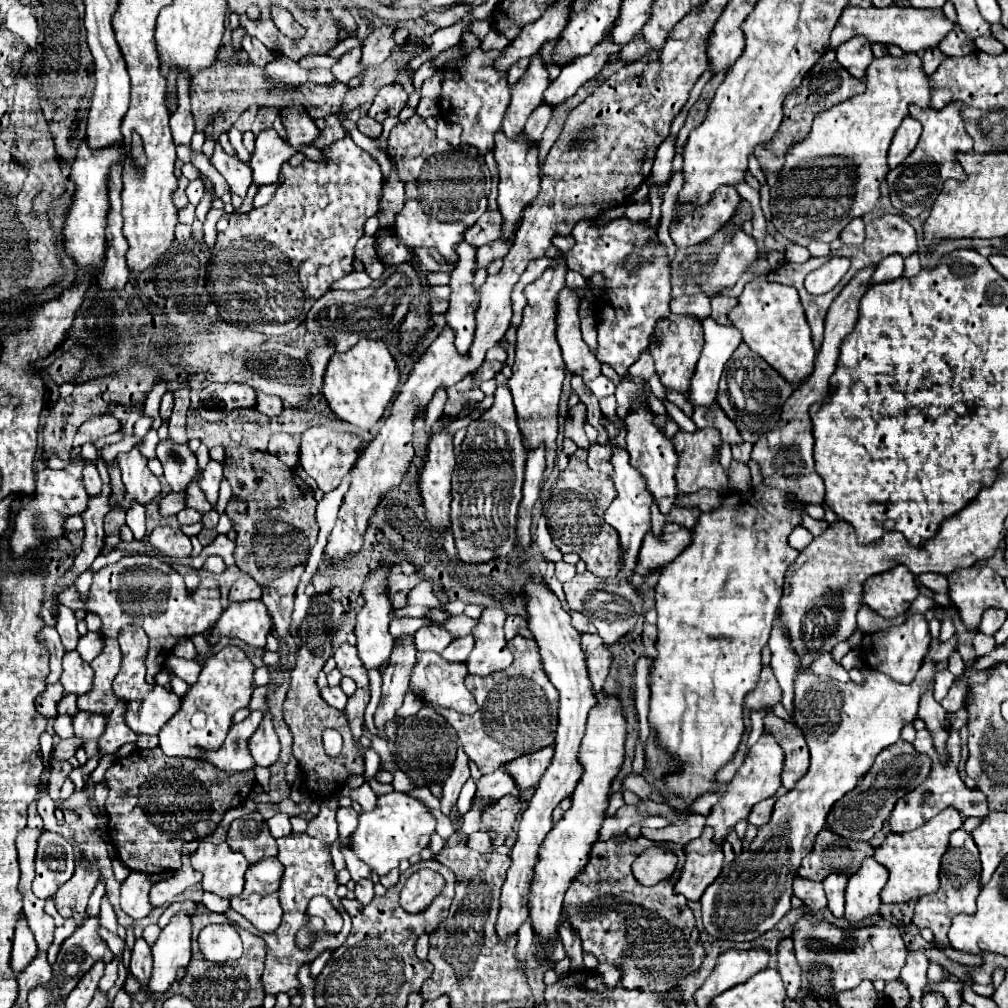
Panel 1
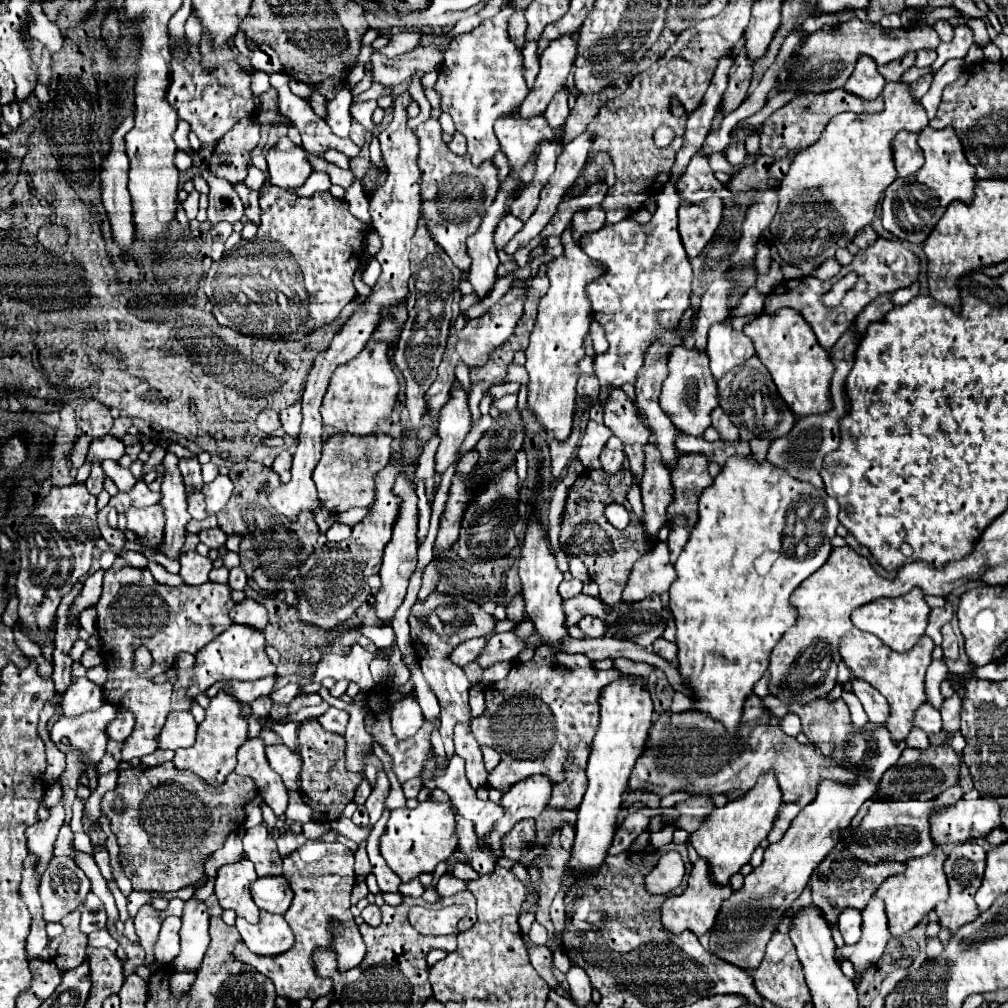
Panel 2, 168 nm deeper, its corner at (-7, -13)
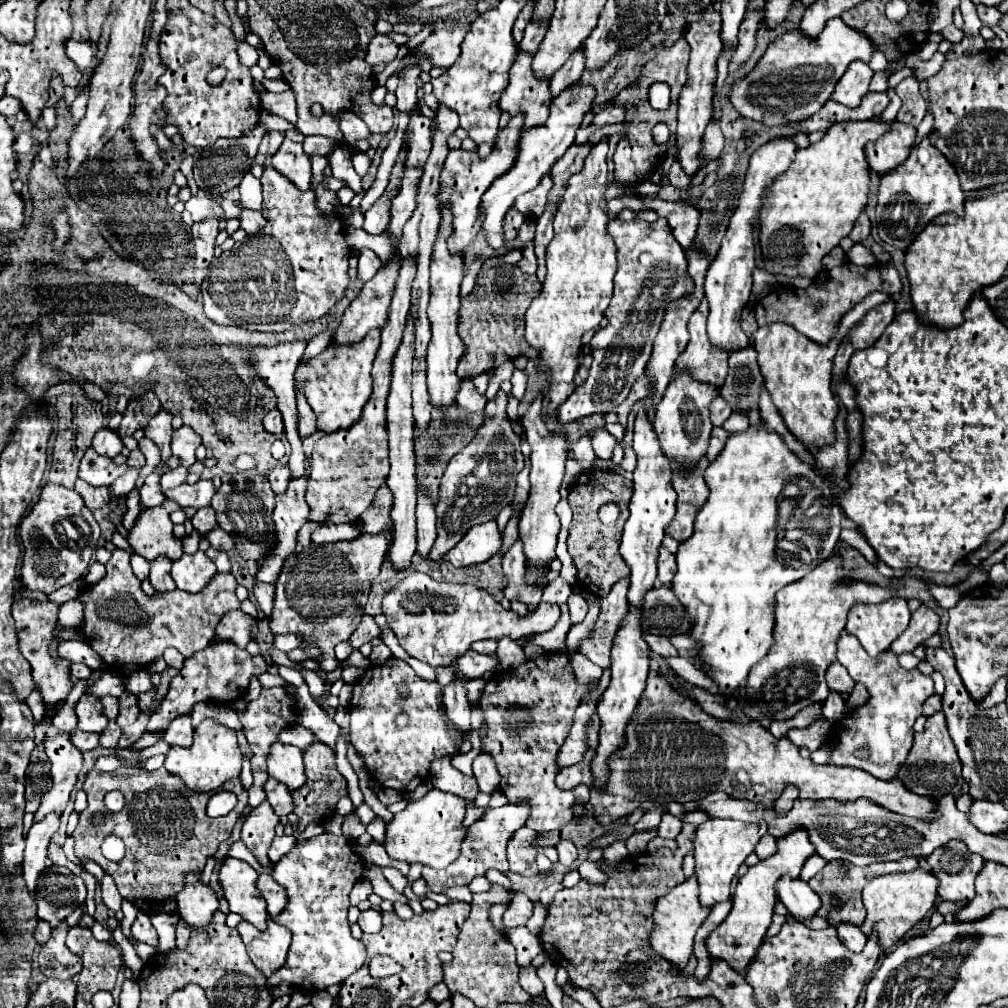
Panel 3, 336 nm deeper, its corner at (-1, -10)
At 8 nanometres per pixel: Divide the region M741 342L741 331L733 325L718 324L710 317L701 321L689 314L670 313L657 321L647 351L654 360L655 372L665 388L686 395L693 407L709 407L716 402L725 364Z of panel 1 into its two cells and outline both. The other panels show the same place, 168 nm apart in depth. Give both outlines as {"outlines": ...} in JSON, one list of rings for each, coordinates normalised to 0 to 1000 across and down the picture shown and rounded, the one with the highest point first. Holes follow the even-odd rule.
{"outlines":[[[[665,311],[652,318],[644,335],[642,348],[649,357],[651,371],[655,379],[663,386],[669,386],[681,392],[685,385],[685,374],[693,358],[698,343],[696,318],[684,312]]],[[[698,315],[696,318],[698,330],[698,343],[694,351],[693,358],[688,365],[688,370],[685,374],[685,385],[681,389],[681,395],[688,404],[703,404],[711,396],[713,379],[719,365],[719,361],[729,349],[729,346],[736,339],[735,328],[729,323],[719,323],[712,321],[707,315]]]]}

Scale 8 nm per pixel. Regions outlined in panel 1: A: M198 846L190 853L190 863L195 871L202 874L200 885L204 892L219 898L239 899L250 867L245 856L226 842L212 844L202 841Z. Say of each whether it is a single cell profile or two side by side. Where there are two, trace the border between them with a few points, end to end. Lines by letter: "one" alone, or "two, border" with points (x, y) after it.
A: one

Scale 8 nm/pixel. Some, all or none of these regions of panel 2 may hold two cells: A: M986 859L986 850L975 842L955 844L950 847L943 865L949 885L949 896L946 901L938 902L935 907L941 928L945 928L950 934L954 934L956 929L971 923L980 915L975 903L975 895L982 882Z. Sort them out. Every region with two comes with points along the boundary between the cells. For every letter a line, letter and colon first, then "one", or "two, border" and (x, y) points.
A: one

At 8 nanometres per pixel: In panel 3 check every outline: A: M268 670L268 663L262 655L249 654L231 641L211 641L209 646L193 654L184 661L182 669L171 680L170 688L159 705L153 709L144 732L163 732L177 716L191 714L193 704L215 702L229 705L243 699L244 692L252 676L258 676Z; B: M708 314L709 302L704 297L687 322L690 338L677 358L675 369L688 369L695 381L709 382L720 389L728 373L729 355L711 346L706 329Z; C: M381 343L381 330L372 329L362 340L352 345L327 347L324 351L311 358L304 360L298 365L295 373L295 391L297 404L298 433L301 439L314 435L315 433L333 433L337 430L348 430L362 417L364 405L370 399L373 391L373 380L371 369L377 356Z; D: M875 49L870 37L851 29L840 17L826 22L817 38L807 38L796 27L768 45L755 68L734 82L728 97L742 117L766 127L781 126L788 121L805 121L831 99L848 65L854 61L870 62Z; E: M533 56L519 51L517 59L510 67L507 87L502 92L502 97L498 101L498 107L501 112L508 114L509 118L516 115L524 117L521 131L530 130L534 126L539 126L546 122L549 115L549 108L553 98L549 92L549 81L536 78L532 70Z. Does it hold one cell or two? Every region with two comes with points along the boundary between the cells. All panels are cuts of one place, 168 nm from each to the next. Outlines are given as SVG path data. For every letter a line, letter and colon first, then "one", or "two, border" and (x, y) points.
A: one
B: one
C: two, border (298, 392), (303, 395), (313, 412), (318, 430)
D: one
E: one

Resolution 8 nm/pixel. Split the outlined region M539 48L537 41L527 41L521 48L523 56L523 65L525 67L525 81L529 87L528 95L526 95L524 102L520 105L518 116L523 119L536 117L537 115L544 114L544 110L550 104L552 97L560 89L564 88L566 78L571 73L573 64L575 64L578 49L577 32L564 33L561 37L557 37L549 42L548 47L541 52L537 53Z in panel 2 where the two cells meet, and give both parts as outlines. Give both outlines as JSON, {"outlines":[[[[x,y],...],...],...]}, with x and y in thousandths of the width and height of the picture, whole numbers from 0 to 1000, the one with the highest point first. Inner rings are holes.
{"outlines":[[[[564,32],[546,41],[544,47],[535,54],[535,71],[515,106],[516,117],[524,118],[540,113],[550,93],[560,87],[571,61],[572,49],[572,32]]],[[[523,41],[522,44],[517,48],[519,56],[519,64],[521,66],[521,80],[525,87],[528,87],[532,75],[535,71],[535,53],[533,53],[535,48],[533,41]]]]}

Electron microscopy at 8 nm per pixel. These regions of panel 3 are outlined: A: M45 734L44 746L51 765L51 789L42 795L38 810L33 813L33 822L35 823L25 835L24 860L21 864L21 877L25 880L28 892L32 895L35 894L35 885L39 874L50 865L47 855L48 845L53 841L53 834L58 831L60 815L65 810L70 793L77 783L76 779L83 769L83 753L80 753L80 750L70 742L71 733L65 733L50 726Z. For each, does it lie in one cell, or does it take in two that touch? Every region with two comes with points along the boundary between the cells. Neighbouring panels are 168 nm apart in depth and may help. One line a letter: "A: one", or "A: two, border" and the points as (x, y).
A: two, border (59, 815), (52, 812), (41, 821), (35, 823)

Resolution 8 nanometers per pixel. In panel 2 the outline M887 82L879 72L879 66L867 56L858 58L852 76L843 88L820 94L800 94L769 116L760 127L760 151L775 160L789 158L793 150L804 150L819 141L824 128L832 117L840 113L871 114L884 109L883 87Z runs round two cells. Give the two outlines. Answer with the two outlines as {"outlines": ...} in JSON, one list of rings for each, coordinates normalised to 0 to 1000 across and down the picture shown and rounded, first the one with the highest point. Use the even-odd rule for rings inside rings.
{"outlines":[[[[854,56],[836,87],[838,91],[853,96],[854,99],[867,99],[876,93],[879,82],[868,61],[863,57]]],[[[837,87],[827,88],[827,90],[813,92],[813,93],[794,93],[788,98],[778,104],[778,106],[772,108],[765,115],[763,115],[758,124],[754,126],[754,150],[757,154],[767,156],[769,159],[776,159],[783,157],[783,153],[787,149],[798,149],[810,140],[813,140],[814,133],[817,131],[817,127],[821,124],[825,116],[833,112],[846,112],[846,113],[864,113],[872,112],[877,108],[876,95],[871,95],[867,99],[854,99],[853,96],[848,96],[844,92],[838,91]]]]}

